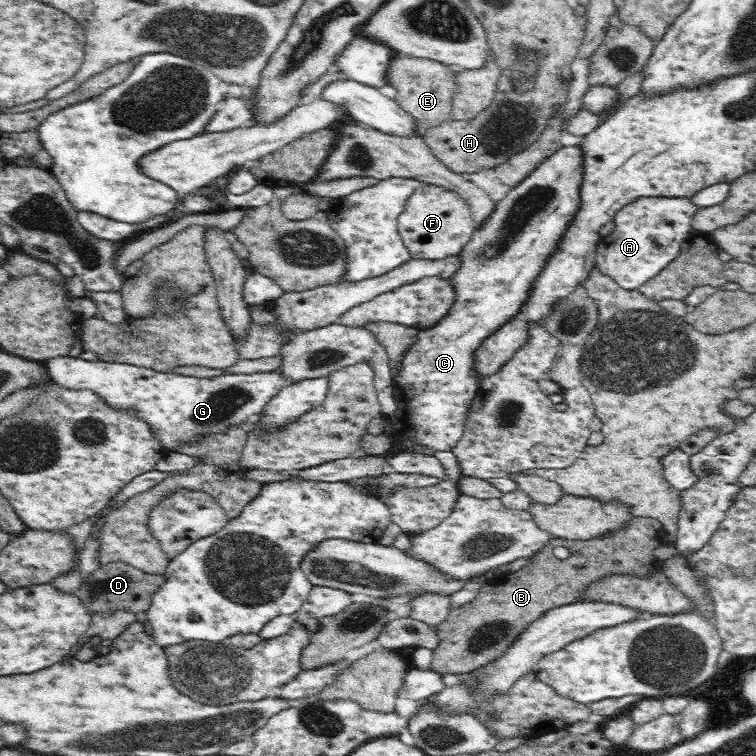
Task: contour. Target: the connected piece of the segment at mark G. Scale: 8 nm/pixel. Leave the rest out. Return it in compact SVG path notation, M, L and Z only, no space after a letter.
M56 357L46 361L50 379L60 386L71 387L80 390L81 387L96 391L111 406L134 406L139 410L151 429L156 432L156 439L164 444L166 450L172 450L182 439L196 439L198 435L208 435L214 431L224 430L229 423L242 425L245 419L257 414L292 380L283 375L283 371L258 372L254 374L232 374L223 377L196 378L188 375L180 375L129 365L126 363L87 360L82 357Z

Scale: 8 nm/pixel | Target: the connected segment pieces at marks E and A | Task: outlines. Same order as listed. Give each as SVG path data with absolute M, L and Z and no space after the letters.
M392 54L385 69L390 86L398 92L396 98L392 98L393 102L412 117L412 134L422 137L428 129L451 118L452 98L457 88L452 82L455 68L428 59Z
M691 197L636 198L614 214L611 235L597 248L595 268L605 277L612 278L621 289L638 290L680 254L692 230L690 222L697 210L698 206L691 201Z

